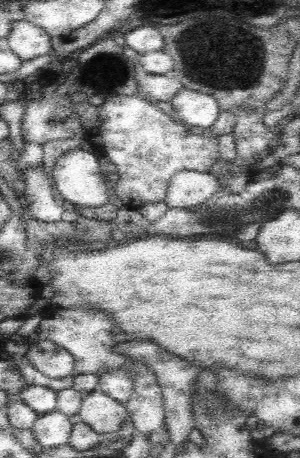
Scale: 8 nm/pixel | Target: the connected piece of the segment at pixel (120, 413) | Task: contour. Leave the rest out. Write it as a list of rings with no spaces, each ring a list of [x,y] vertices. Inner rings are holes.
[[[98,389],[83,396],[79,412],[82,422],[96,434],[119,432],[127,421],[128,409]]]

